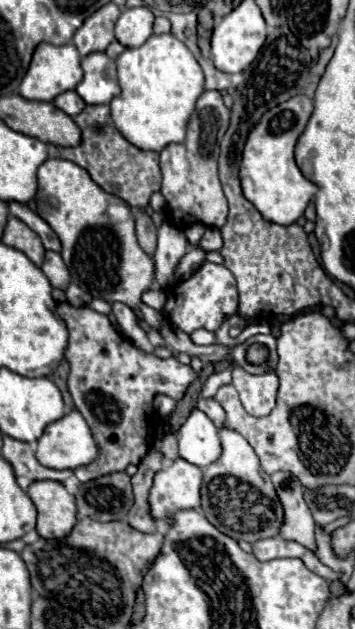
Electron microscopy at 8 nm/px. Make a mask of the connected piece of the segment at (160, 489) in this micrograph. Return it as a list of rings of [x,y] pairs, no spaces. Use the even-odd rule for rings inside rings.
[[[184,459],[172,461],[154,477],[154,483],[148,495],[148,507],[152,517],[156,521],[160,519],[172,525],[174,513],[182,509],[198,509],[200,485],[202,485],[200,467],[190,465]]]

